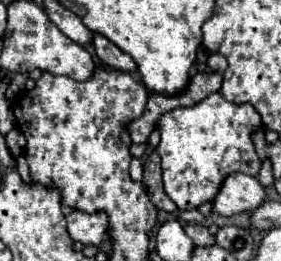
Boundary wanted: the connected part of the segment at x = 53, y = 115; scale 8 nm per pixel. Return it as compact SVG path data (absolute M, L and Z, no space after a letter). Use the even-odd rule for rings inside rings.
M96 67L88 81L74 81L64 75L42 73L36 81L36 87L28 91L16 105L16 129L26 137L26 161L30 167L30 177L44 185L46 189L56 189L62 195L62 203L80 209L84 213L104 211L108 217L114 217L118 209L130 213L130 209L150 209L150 233L156 225L156 207L148 199L148 193L142 183L130 179L130 145L128 125L138 119L148 103L148 91L136 79L136 75L118 71L118 69L100 69Z

